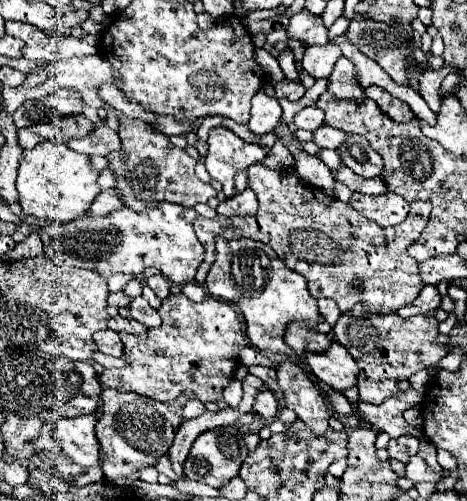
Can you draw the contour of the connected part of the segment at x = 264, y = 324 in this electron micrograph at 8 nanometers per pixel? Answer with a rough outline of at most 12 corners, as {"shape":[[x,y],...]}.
{"shape":[[217,239],[205,287],[237,305],[261,351],[295,357],[317,327],[303,275],[253,239]]}

